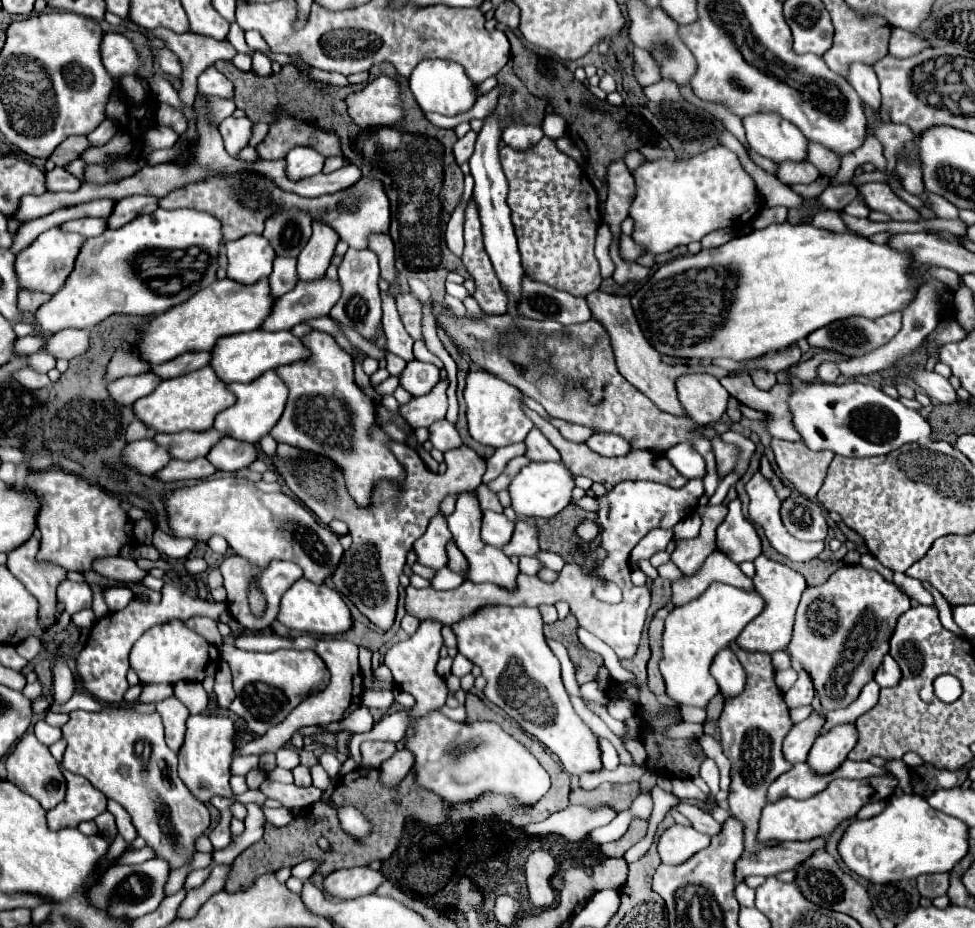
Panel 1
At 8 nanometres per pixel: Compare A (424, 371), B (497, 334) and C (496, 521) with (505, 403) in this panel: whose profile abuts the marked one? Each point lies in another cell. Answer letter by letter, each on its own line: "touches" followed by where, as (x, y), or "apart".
A: apart
B: touches (502, 379)
C: apart

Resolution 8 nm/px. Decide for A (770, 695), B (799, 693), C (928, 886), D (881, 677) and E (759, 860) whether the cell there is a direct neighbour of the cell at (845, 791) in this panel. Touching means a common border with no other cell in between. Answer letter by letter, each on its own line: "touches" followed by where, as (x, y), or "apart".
A: touches (759, 825)
B: apart
C: apart
D: apart
E: touches (804, 840)

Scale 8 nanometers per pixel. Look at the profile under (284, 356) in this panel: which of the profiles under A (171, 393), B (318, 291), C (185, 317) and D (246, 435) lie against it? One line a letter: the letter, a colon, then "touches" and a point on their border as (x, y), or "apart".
A: touches (217, 375)
B: touches (274, 330)
C: touches (233, 333)
D: touches (253, 379)

